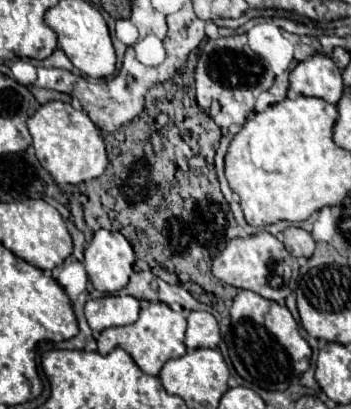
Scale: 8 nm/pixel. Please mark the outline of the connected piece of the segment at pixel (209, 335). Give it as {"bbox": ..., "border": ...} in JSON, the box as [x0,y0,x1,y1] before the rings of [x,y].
{"bbox":[185,311,221,351],"border":[[[191,311],[187,317],[187,333],[185,333],[185,345],[189,351],[199,347],[211,347],[215,349],[221,341],[219,323],[217,319],[207,311]]]}

